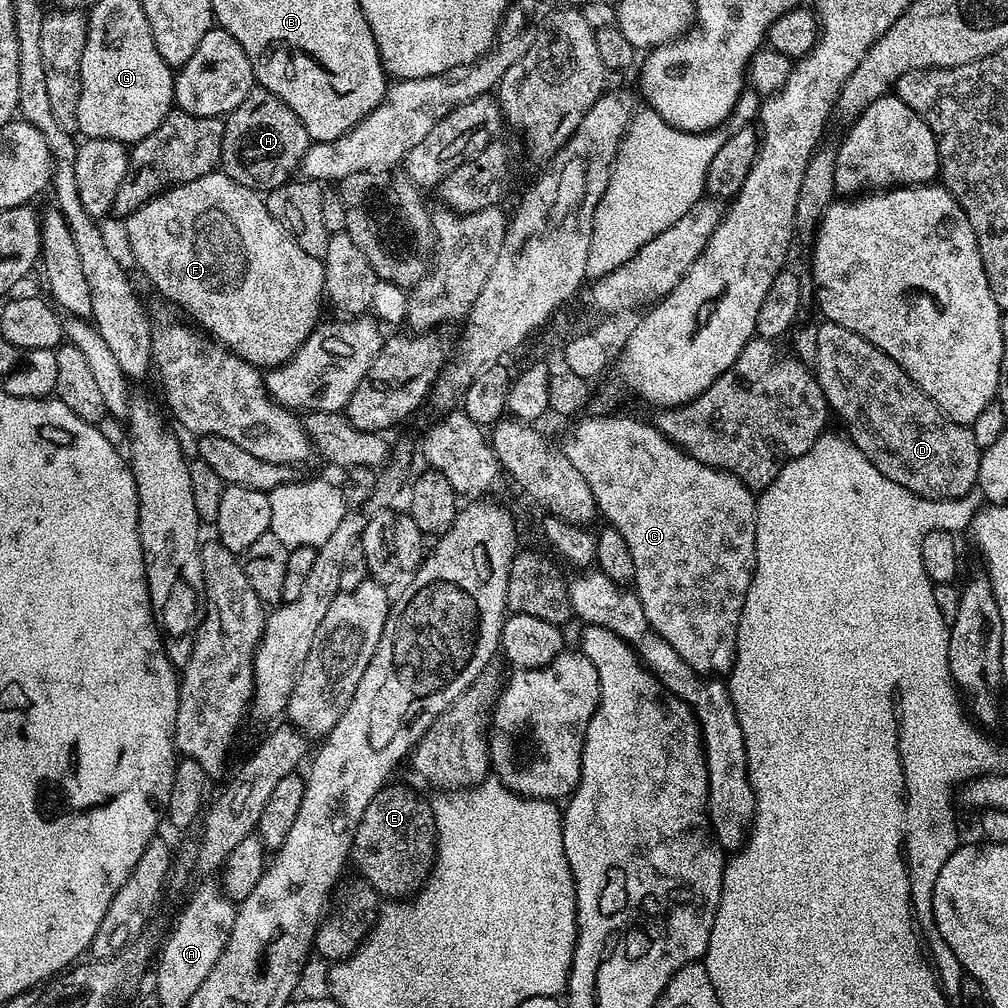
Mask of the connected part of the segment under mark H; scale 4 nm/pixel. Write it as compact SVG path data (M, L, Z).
M257 87L224 120L224 137L219 167L234 182L250 186L261 194L267 194L273 188L289 183L293 179L292 171L301 167L310 141L306 126L274 94Z

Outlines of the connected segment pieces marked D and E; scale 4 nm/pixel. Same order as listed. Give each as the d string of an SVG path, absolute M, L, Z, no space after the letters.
M821 323L816 328L818 338L818 354L814 361L816 380L822 386L822 390L828 399L829 409L836 412L848 423L847 435L852 443L890 478L890 482L898 482L898 486L906 486L914 494L918 494L927 500L943 502L945 500L957 500L962 498L974 487L977 487L978 466L982 449L978 442L974 442L974 434L971 427L959 424L948 417L938 405L932 401L923 390L915 384L878 346L866 342L862 334L854 334L846 330L846 326Z
M389 783L366 806L352 843L351 863L384 898L408 898L424 887L436 860L436 823L432 800L404 784Z

